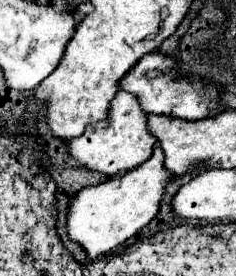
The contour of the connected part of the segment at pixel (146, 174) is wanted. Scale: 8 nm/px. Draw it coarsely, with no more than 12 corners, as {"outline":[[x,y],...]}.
{"outline":[[162,147],[140,167],[76,193],[70,237],[90,259],[156,217]]}

